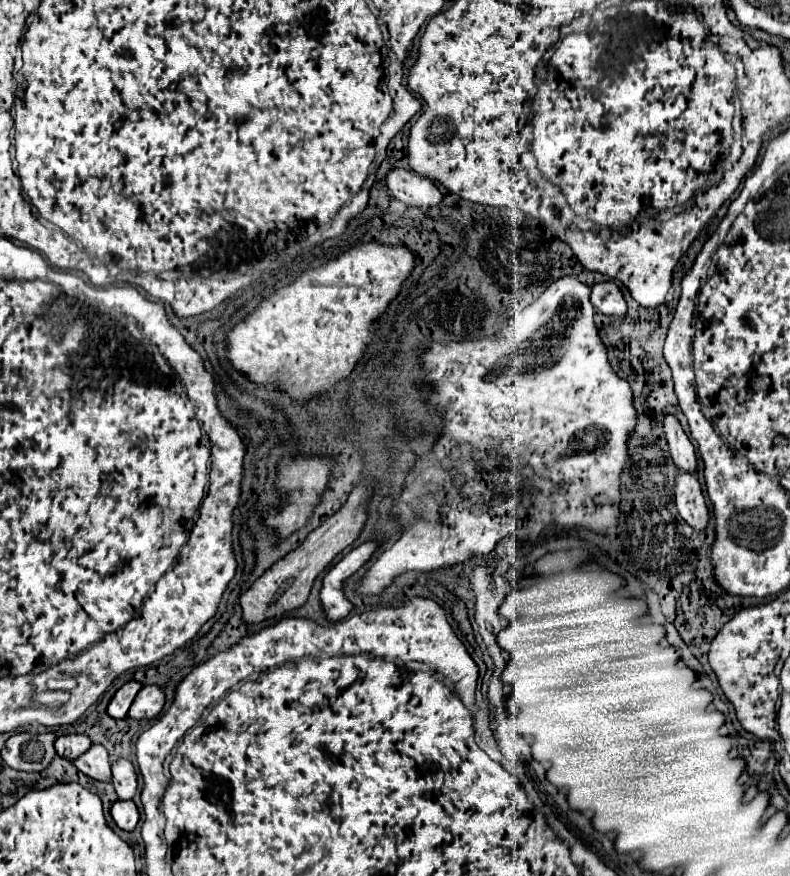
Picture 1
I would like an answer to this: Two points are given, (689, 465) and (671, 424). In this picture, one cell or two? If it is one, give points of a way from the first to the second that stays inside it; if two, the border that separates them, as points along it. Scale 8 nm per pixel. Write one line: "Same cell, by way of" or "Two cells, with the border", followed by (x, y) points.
Same cell, by way of (691, 460), (675, 446)

